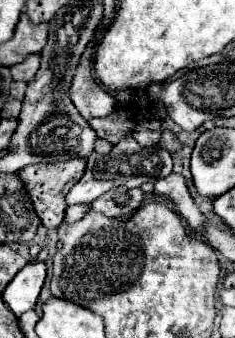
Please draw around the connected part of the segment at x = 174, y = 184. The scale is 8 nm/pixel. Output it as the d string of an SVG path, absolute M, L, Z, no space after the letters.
M173 172L165 178L159 178L155 182L155 194L169 200L171 206L185 218L185 222L191 230L203 230L201 222L199 222L199 208L195 206L193 198L189 196L183 176Z

